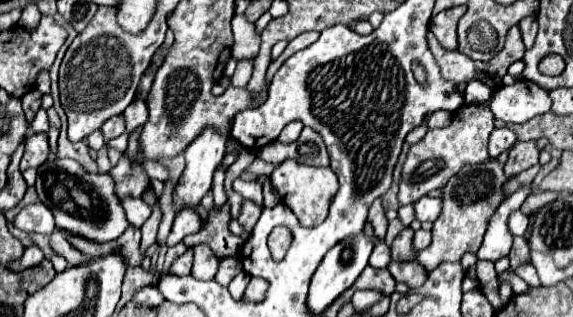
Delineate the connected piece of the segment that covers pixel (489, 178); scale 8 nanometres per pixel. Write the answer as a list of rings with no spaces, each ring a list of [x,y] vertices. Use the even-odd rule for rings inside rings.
[[[496,159],[478,165],[466,165],[450,179],[442,195],[442,213],[432,227],[432,243],[416,257],[426,273],[434,271],[442,261],[458,261],[464,253],[476,253],[480,249],[490,217],[506,199],[504,183],[508,179],[510,177],[504,175],[504,165]]]

